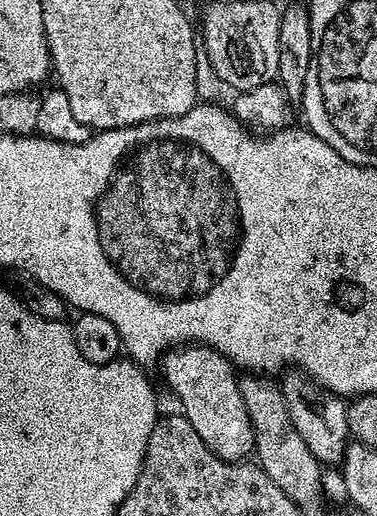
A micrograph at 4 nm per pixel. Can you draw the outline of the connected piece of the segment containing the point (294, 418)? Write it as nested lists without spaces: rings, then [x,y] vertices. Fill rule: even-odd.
[[[297,369],[287,370],[281,376],[280,386],[282,396],[286,398],[288,417],[292,421],[292,425],[296,425],[296,433],[300,433],[300,437],[304,440],[304,445],[308,445],[312,457],[316,457],[322,465],[341,464],[346,452],[346,445],[352,439],[346,416],[347,400],[343,396],[325,391],[309,375]]]

